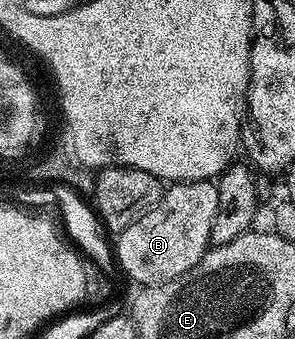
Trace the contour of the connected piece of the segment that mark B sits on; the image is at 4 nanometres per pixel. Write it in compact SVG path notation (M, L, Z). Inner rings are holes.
M178 181L170 184L159 203L155 203L144 215L136 217L126 229L116 234L115 256L120 272L125 272L137 287L179 279L179 275L191 271L191 267L195 267L211 248L211 227L215 223L215 211L219 211L219 191L213 181Z

